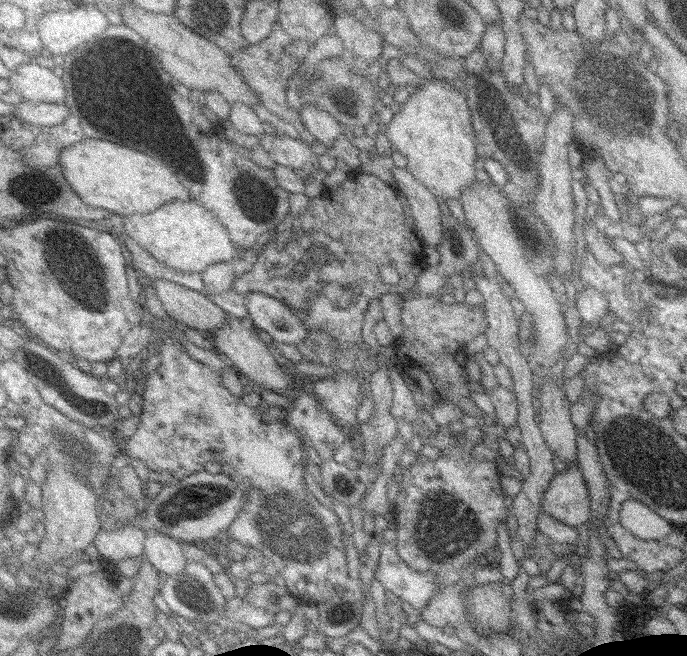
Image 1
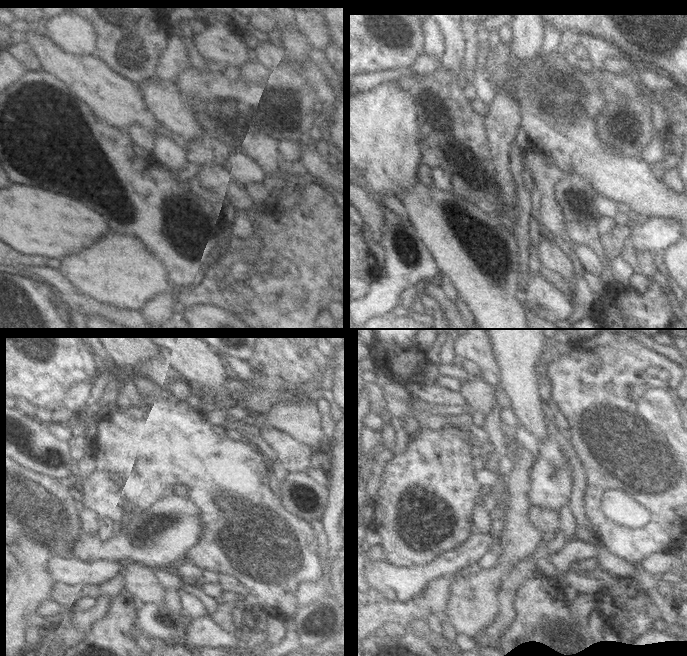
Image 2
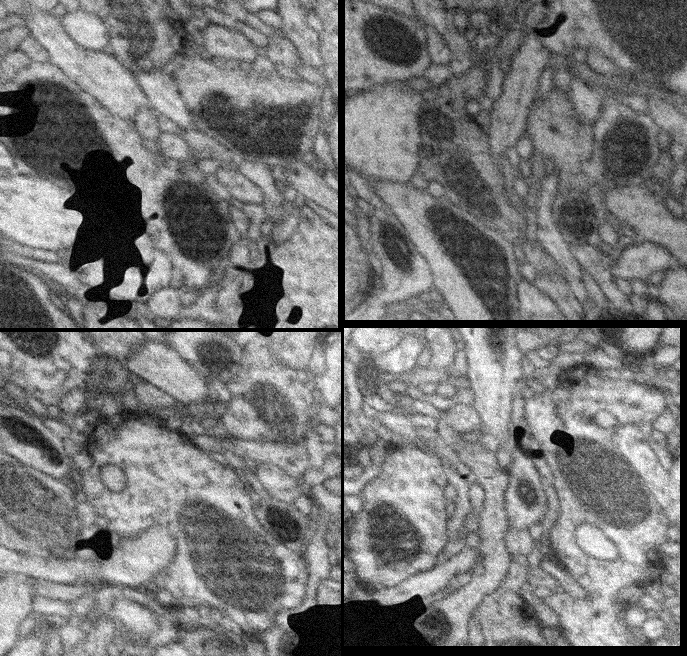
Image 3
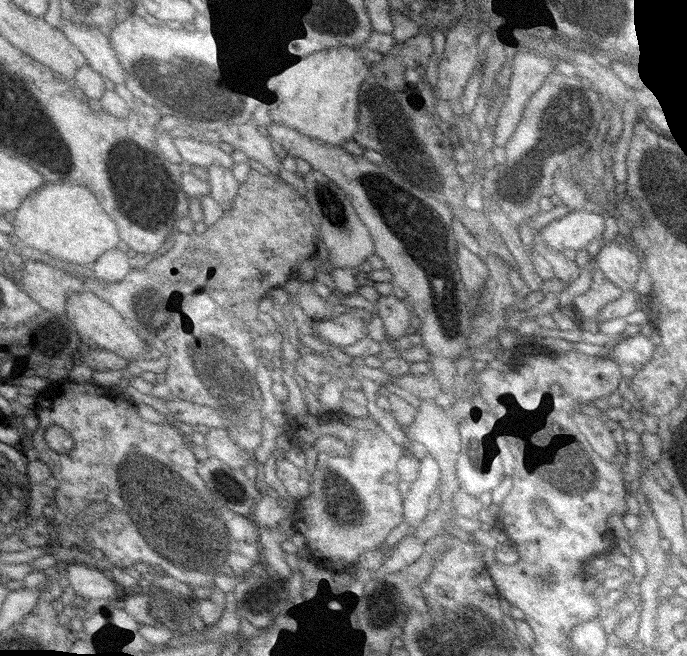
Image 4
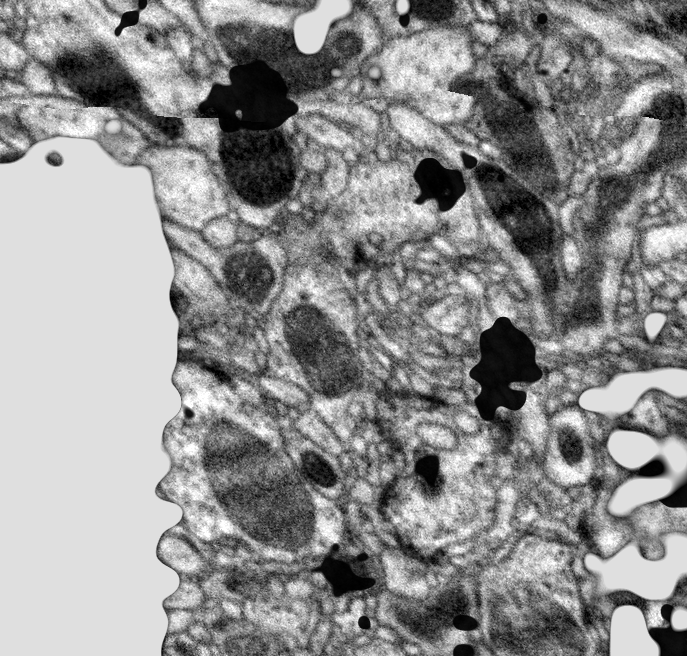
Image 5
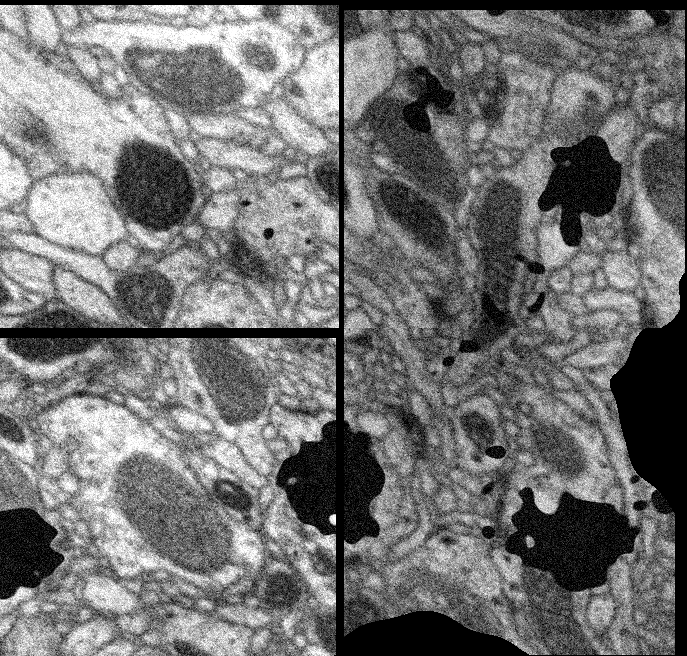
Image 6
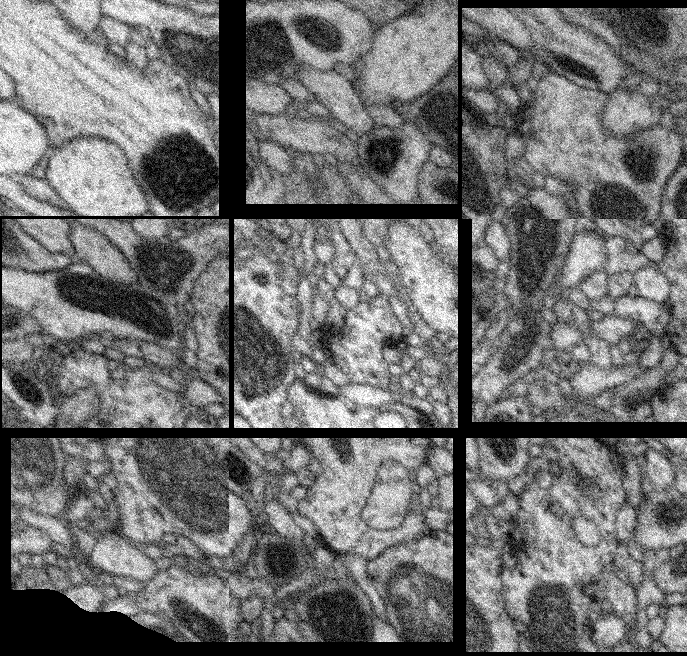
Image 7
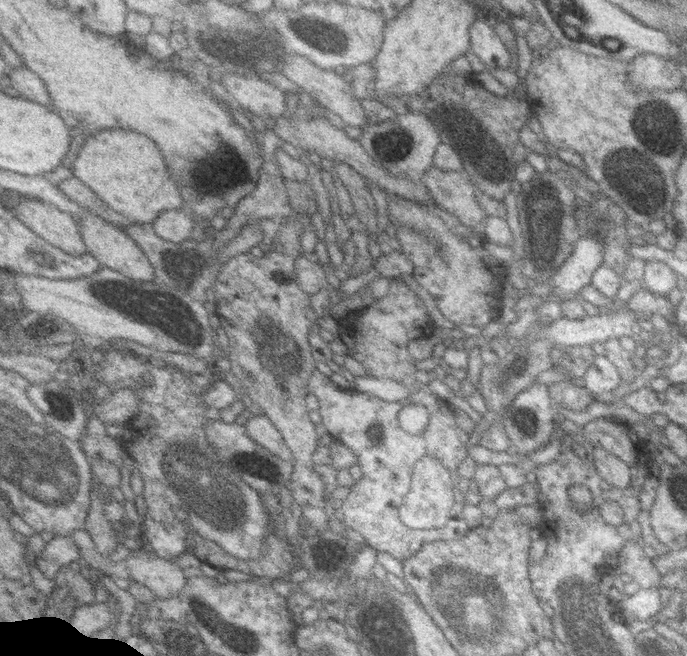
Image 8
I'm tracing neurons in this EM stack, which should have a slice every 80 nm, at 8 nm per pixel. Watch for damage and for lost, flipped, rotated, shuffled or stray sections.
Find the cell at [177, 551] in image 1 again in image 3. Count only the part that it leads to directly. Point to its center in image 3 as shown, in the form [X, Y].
[137, 619]

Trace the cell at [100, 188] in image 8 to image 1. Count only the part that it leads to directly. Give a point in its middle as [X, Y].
[184, 235]

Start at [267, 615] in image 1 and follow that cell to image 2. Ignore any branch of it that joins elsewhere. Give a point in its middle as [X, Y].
[204, 632]

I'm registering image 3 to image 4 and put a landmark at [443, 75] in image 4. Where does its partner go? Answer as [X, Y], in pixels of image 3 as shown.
[504, 105]

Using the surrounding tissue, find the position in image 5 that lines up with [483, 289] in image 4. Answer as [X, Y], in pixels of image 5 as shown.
[588, 289]

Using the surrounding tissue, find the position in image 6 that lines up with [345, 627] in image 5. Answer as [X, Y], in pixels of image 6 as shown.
[274, 649]

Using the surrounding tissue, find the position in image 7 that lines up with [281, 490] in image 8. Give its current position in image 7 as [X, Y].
[243, 486]

